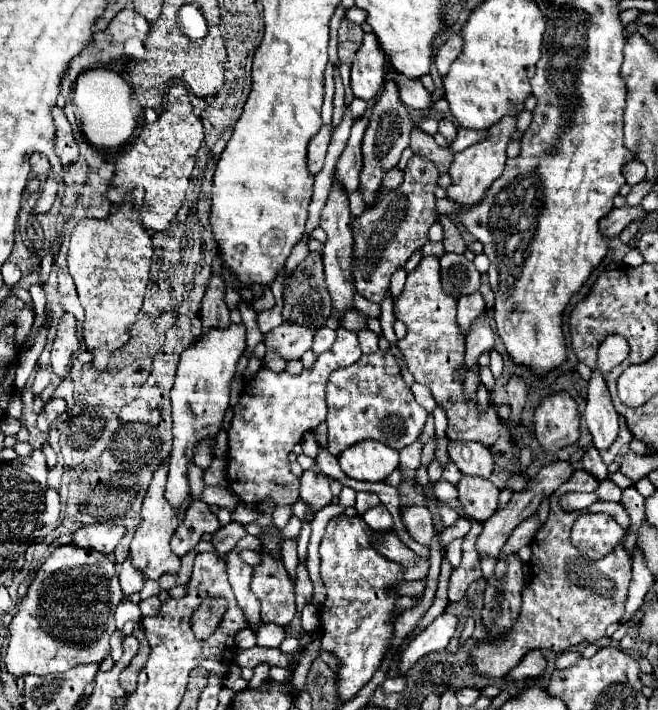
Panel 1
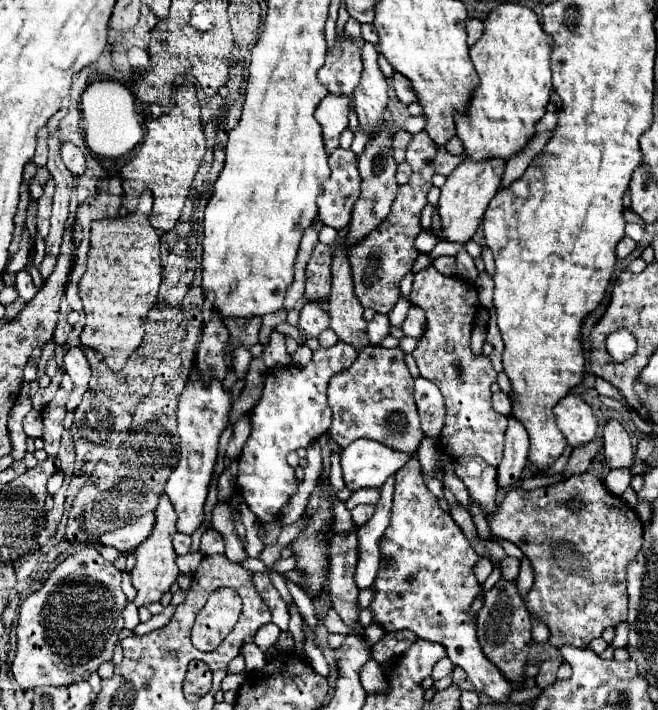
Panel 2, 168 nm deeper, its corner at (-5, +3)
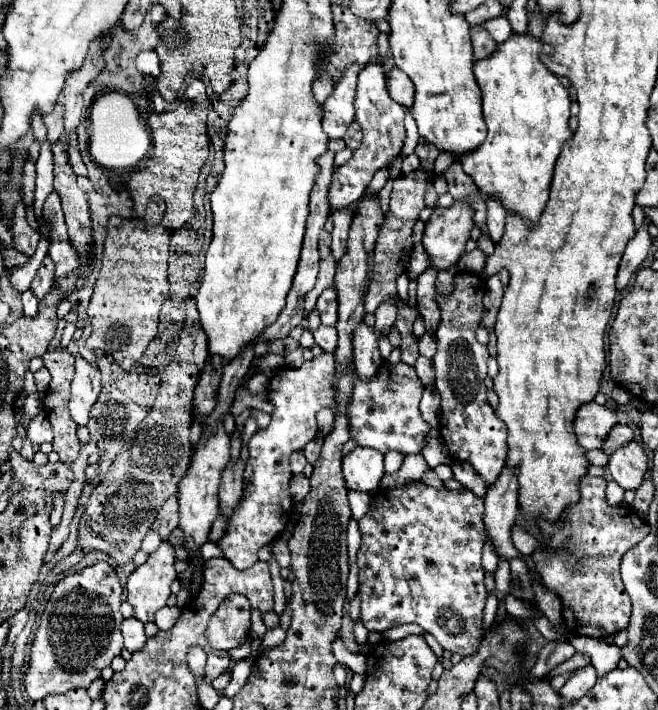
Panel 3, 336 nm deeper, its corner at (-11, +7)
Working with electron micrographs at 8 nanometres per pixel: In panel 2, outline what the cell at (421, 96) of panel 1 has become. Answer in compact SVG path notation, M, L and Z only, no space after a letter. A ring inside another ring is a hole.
M394 72L392 86L394 86L396 96L398 96L400 102L404 102L404 104L412 104L414 102L414 88L410 88L410 82L406 80L406 76Z

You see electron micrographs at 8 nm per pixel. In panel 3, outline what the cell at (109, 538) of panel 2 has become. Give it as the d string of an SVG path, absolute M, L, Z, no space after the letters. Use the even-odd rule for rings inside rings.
M170 496L166 500L166 504L162 506L152 530L158 532L164 540L168 540L170 532L178 526L178 498L176 496Z

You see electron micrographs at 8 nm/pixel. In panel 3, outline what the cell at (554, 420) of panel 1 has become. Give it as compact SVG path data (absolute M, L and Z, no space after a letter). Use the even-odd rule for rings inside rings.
M590 402L578 410L574 420L574 430L582 448L598 450L602 448L602 442L608 438L608 432L616 424L618 424L618 416L614 410Z

